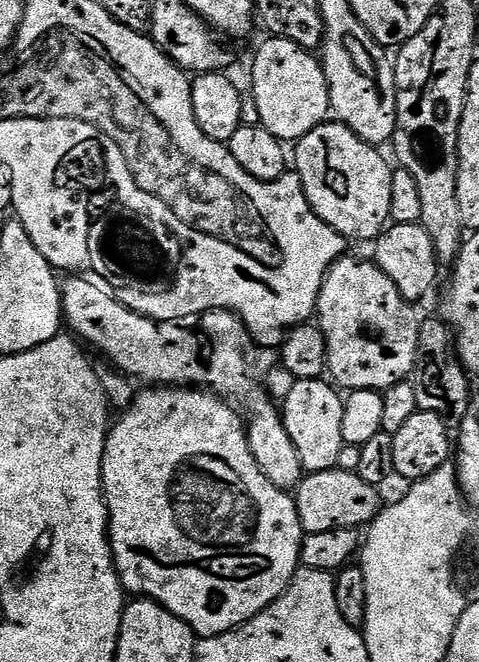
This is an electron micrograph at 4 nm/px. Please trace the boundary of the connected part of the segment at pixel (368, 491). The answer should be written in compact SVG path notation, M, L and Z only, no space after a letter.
M339 466L325 472L309 472L294 490L300 526L305 533L335 528L363 529L379 514L382 501L377 485L362 482L355 472L344 472Z

